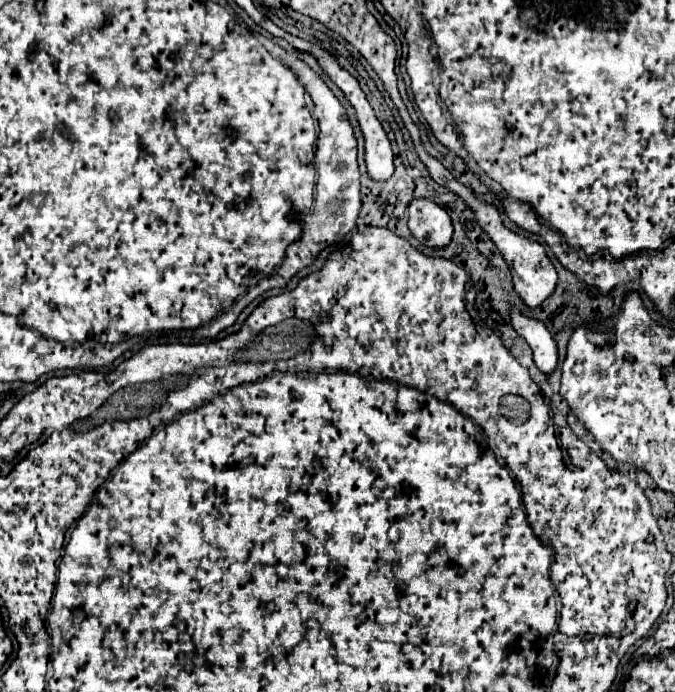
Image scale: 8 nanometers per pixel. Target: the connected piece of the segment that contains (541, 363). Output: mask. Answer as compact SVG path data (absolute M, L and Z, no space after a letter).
M516 306L510 308L510 320L512 328L530 344L536 366L544 374L550 374L558 364L558 352L556 352L556 342L552 340L544 322L536 318L526 318L522 310Z

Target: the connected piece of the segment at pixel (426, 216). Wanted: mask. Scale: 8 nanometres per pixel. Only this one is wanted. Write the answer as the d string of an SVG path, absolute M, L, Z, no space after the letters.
M416 198L408 204L408 228L428 248L442 248L452 238L452 220L448 212L428 198Z

